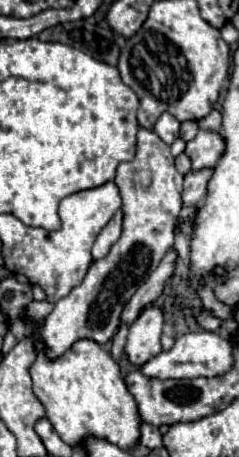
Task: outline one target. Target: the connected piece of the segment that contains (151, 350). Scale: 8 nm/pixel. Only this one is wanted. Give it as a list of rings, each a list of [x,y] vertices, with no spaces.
[[[147,306],[141,310],[137,320],[129,326],[125,354],[131,364],[143,366],[147,360],[155,358],[161,352],[161,328],[163,312],[159,306]]]

